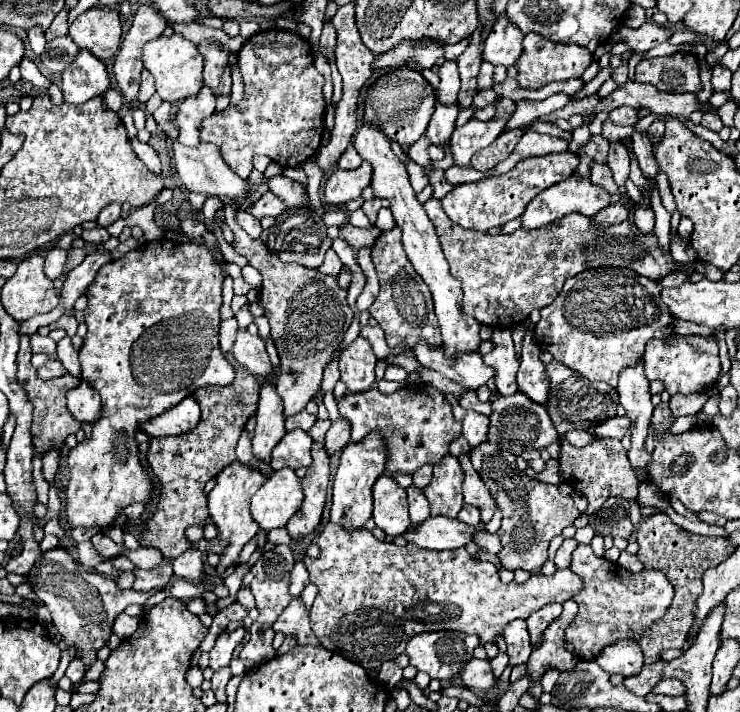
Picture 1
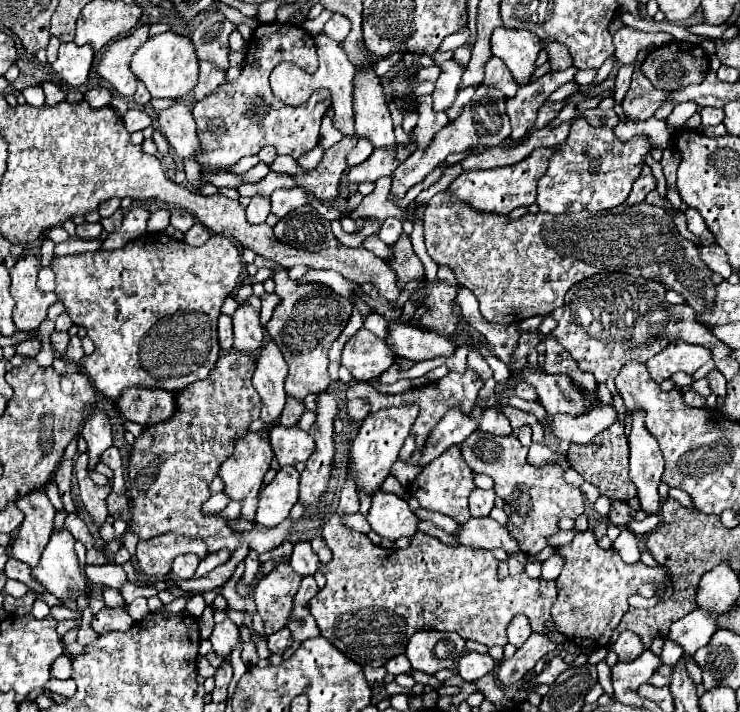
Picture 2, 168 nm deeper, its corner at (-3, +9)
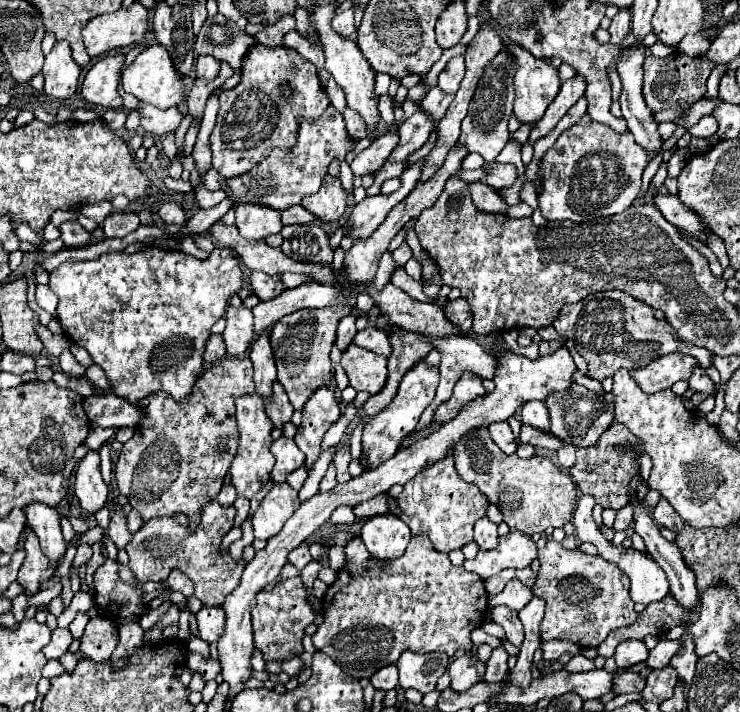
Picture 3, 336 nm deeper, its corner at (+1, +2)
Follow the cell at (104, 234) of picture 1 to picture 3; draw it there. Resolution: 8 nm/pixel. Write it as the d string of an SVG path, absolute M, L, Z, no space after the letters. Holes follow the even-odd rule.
M62 223L60 225L60 231L62 231L62 241L66 247L84 247L92 241L92 235L80 225L80 223Z

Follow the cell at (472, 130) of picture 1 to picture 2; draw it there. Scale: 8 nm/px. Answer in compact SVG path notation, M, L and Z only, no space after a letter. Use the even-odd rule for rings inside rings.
M566 68L560 72L548 72L542 78L530 82L528 86L520 88L516 98L506 100L506 110L512 122L512 140L520 140L524 138L536 124L536 116L538 116L538 108L546 102L546 98L562 84L570 82L574 78L576 70L574 68Z

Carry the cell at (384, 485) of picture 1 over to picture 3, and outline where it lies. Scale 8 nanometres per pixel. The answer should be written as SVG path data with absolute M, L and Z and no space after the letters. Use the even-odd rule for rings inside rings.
M384 513L382 517L370 517L370 521L364 523L360 537L372 557L394 559L406 551L412 533L398 515Z

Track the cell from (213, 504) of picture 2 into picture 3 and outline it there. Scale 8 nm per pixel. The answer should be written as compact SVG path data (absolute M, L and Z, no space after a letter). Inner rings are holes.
M224 485L222 491L220 491L220 495L216 497L216 501L218 501L220 505L224 505L224 507L230 507L230 505L236 501L236 491L234 491L234 487L232 487L232 485Z

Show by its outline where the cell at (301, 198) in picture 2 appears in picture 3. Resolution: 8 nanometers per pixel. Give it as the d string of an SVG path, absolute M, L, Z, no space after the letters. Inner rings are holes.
M294 205L292 209L284 209L282 213L282 225L290 225L290 223L312 223L314 215L304 209L302 205Z

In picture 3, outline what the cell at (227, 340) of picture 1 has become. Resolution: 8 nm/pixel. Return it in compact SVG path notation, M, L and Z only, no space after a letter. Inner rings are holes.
M210 335L208 343L206 343L206 351L204 351L204 361L214 363L214 361L222 359L224 355L226 355L226 347L224 347L222 335Z

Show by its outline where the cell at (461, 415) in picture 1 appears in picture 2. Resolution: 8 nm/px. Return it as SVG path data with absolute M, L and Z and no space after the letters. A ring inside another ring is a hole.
M490 408L486 412L476 412L474 410L472 414L474 414L474 418L478 418L482 432L496 434L496 436L508 436L508 434L512 434L510 422L508 422L508 418L500 410L496 410L496 408Z

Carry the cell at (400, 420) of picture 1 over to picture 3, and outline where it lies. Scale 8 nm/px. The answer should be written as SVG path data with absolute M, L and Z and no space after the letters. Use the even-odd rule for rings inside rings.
M462 373L462 377L456 381L452 397L448 401L444 401L436 413L434 413L434 421L432 427L442 425L444 421L450 421L450 417L454 417L468 401L472 401L478 395L484 395L484 387L482 387L482 377L474 377L474 373Z

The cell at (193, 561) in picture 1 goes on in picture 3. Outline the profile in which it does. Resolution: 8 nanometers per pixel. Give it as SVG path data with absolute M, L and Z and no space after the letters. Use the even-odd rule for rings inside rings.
M172 571L170 577L168 577L168 585L174 589L174 591L180 591L182 595L190 597L194 595L194 587L192 587L192 581L182 573L182 571Z

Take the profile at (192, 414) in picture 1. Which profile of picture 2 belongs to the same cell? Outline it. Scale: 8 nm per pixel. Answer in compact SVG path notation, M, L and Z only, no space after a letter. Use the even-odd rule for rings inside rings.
M126 388L118 402L118 412L140 426L158 424L174 412L174 394L166 390L146 390L146 388Z

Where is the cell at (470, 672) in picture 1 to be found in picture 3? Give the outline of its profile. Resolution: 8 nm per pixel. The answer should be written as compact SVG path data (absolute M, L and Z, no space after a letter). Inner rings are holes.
M466 653L464 657L454 659L452 665L448 667L448 673L450 673L450 679L452 679L450 687L458 693L468 691L472 685L482 681L484 671L486 671L486 665L476 655Z

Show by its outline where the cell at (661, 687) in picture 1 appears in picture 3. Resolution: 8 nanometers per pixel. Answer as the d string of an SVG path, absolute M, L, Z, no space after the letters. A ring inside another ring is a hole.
M626 671L624 675L614 679L614 691L616 693L632 693L632 691L642 691L646 687L646 679L640 677L640 673Z

